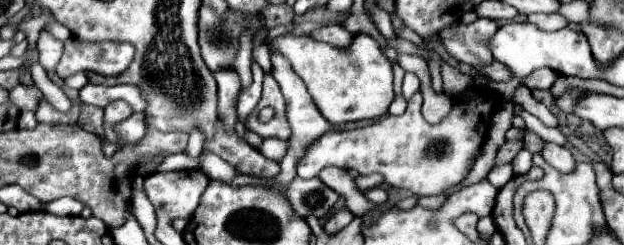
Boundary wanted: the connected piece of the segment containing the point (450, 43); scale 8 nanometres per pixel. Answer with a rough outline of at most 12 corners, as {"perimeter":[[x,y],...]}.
{"perimeter":[[491,19],[439,31],[449,55],[467,65],[493,61]]}

